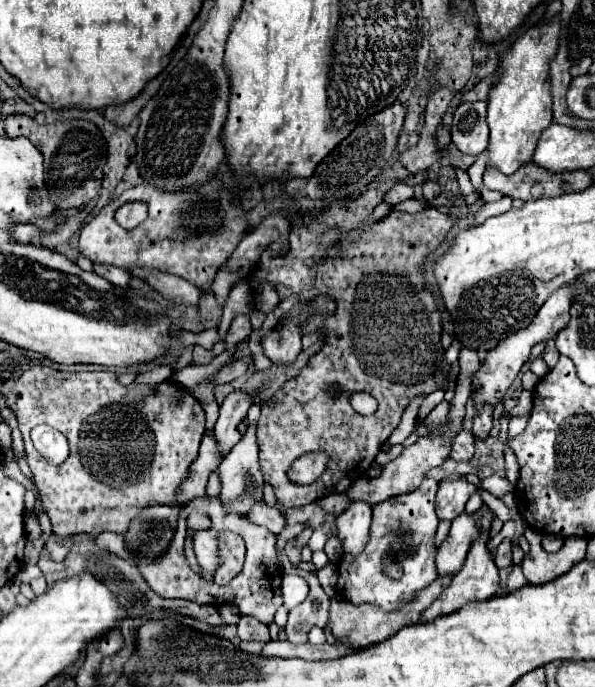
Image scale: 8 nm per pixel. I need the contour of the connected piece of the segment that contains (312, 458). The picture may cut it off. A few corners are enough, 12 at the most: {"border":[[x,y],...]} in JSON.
{"border":[[305,453],[289,477],[297,485],[317,481],[327,453]]}

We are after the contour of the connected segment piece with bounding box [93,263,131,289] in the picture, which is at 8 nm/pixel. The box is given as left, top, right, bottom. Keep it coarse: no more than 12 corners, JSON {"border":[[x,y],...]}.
{"border":[[93,263],[97,275],[113,285],[127,287],[129,273],[121,267]]}

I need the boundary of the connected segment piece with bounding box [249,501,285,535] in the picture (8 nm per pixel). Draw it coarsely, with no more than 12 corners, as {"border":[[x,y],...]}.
{"border":[[265,501],[253,509],[249,519],[279,535],[285,517]]}

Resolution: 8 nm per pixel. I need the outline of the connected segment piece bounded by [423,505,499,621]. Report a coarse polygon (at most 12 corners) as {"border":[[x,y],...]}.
{"border":[[477,511],[479,537],[441,597],[423,613],[433,621],[499,589],[499,569],[487,549],[495,513]]}

